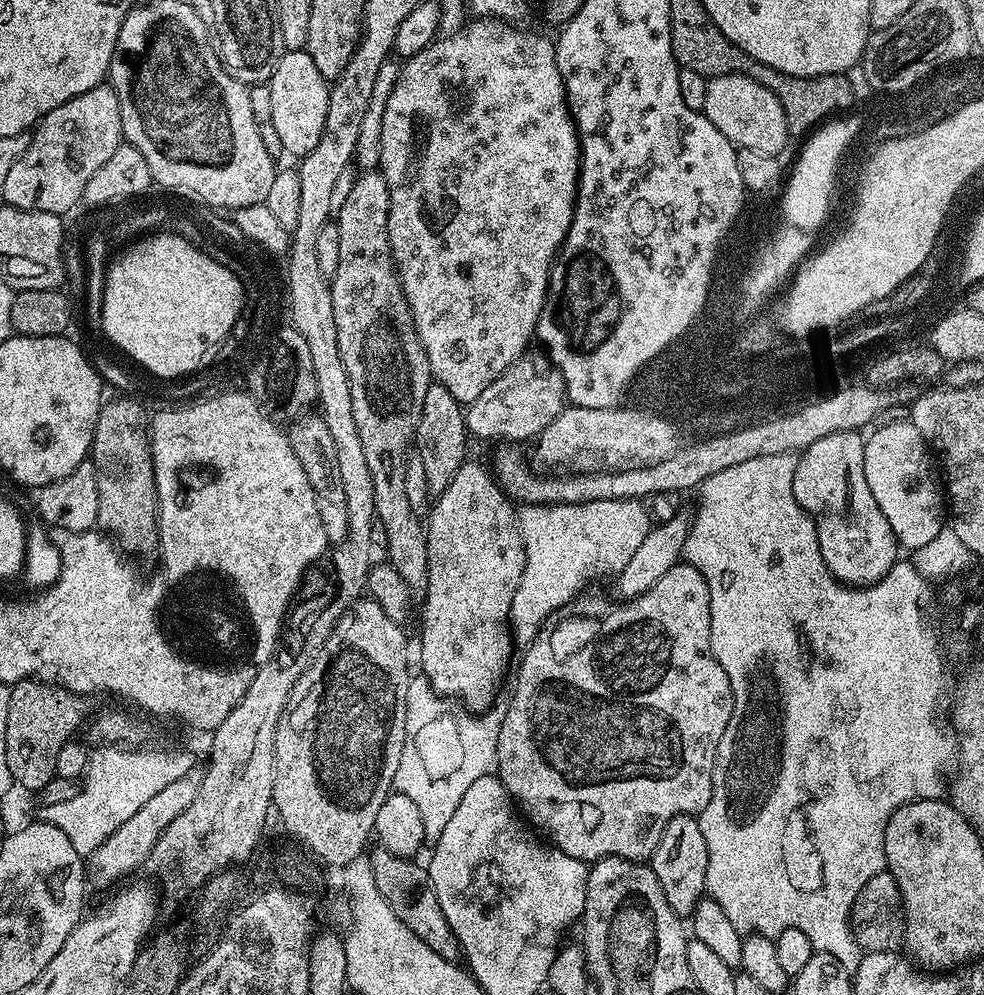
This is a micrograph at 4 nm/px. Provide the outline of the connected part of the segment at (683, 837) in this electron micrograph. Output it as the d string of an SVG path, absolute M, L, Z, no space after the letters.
M695 815L670 818L658 838L658 846L654 850L650 866L658 878L658 886L662 886L662 894L666 894L670 910L674 910L676 916L691 917L696 903L705 895L708 886L707 865L706 838L702 838L699 819Z

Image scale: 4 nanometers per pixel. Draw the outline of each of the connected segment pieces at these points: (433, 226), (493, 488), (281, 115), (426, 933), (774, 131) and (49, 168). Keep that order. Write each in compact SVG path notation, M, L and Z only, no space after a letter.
M476 18L471 21L473 24L465 26L461 32L456 32L453 36L441 35L432 41L426 50L418 54L407 57L405 68L399 69L396 77L396 85L386 102L386 114L382 116L382 150L380 151L379 171L384 176L386 186L390 189L390 218L388 219L388 233L390 234L390 250L392 251L392 262L396 266L396 275L400 278L400 285L406 294L406 302L410 306L410 314L414 318L414 326L422 346L426 350L426 358L430 358L430 370L435 383L446 386L450 394L454 394L456 401L462 406L470 405L494 378L498 378L514 361L525 355L528 343L533 343L536 335L536 323L544 309L544 300L548 296L548 274L552 270L552 262L556 259L560 247L564 244L566 234L570 230L570 222L574 218L576 209L576 184L580 181L580 141L576 135L576 124L572 121L572 114L568 111L568 99L564 93L564 83L562 74L558 74L556 65L556 46L551 39L538 36L534 32L523 32L520 26L513 26L511 23L495 18Z
M466 462L450 478L446 490L439 493L426 517L428 586L422 593L424 617L420 620L422 675L437 697L453 696L474 714L493 705L496 687L504 680L504 671L514 649L508 615L526 566L524 539L520 536L516 514L513 501L495 475L480 464Z
M288 50L278 62L267 85L270 90L274 131L282 142L284 152L296 156L295 158L310 154L310 150L318 146L318 138L322 138L322 130L326 126L329 81L318 74L318 66L314 66L314 58L310 58L307 50Z
M381 846L376 850L376 853L371 853L370 859L378 894L382 894L390 910L394 910L394 914L398 914L398 918L402 918L402 922L406 922L406 926L410 926L410 930L414 930L414 934L418 934L418 938L422 938L422 942L426 942L426 946L434 950L434 954L453 962L459 961L462 956L460 941L450 930L438 906L438 898L428 877L427 867L423 863L415 864L417 861L407 856L396 856Z
M738 74L711 77L708 80L703 113L737 149L759 150L762 154L780 156L788 140L790 141L782 102L778 102L774 90L754 82L754 78Z
M101 82L97 88L86 90L86 94L78 94L78 98L70 98L70 102L50 110L36 125L31 137L26 154L22 154L22 158L10 166L10 174L6 174L3 203L23 212L71 213L77 197L84 194L86 182L94 178L94 173L124 140L118 94L111 83Z

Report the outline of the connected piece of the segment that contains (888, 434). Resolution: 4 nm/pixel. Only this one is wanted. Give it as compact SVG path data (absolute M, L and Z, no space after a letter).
M911 419L890 422L890 426L876 428L873 433L864 441L864 465L870 494L874 494L878 510L886 514L886 522L890 522L890 530L894 530L901 549L925 546L946 525L946 492L933 453Z

